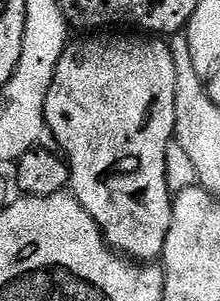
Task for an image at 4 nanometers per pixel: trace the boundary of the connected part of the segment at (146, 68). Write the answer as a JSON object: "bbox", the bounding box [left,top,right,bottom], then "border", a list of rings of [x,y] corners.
{"bbox":[45,36,175,262],"border":[[[113,36],[110,40],[77,40],[68,45],[59,58],[59,66],[55,66],[55,74],[51,78],[51,90],[47,90],[47,106],[45,107],[45,126],[48,135],[53,135],[56,147],[63,153],[69,166],[69,188],[71,195],[87,210],[87,214],[97,224],[101,238],[118,254],[124,254],[133,262],[153,262],[158,259],[165,245],[167,230],[171,226],[173,213],[173,196],[170,193],[165,177],[164,155],[169,143],[175,140],[175,62],[168,43],[161,38],[141,38],[145,40],[120,40]]]}

